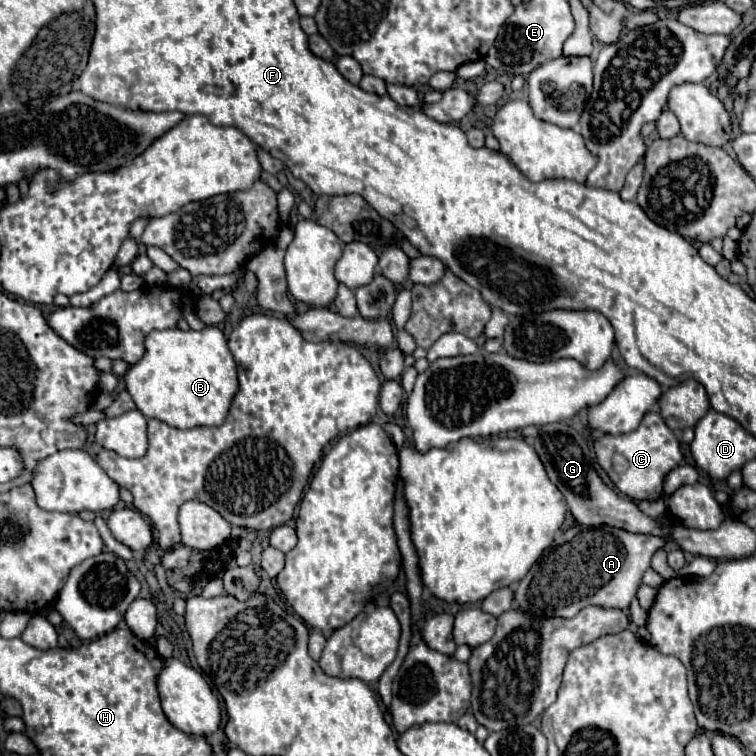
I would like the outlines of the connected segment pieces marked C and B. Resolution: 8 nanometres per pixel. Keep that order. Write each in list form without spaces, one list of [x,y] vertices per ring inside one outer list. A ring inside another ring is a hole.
[[[647,412],[637,430],[621,436],[601,434],[595,440],[595,456],[613,484],[631,500],[659,500],[663,496],[663,480],[681,460],[681,446],[675,434],[665,426],[659,412]],[[617,460],[621,468],[617,466]]]
[[[217,326],[203,330],[153,330],[145,338],[145,356],[125,374],[125,388],[145,418],[157,418],[173,428],[187,430],[195,426],[219,426],[239,388],[237,366],[227,348],[227,340]]]

